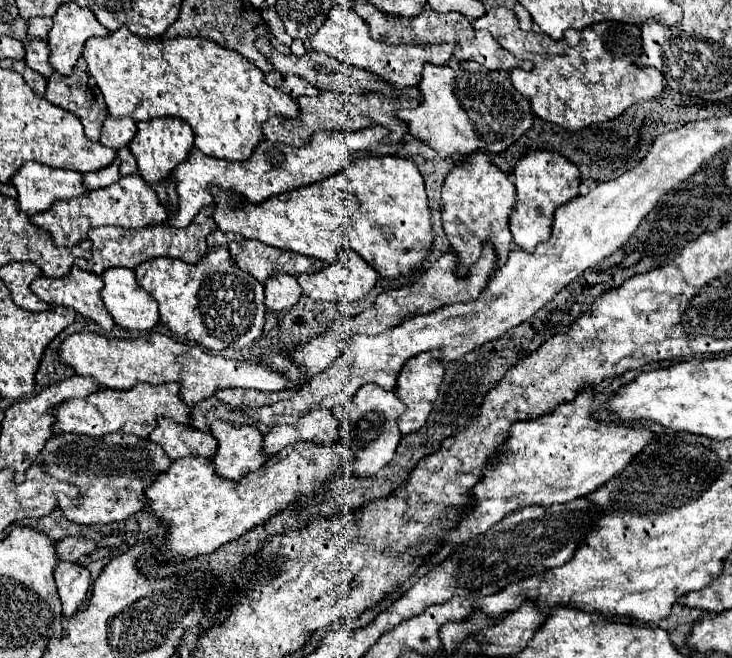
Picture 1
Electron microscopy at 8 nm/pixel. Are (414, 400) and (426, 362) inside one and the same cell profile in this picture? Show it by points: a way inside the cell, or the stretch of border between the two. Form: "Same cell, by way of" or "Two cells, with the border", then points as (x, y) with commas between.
Same cell, by way of (419, 378)

